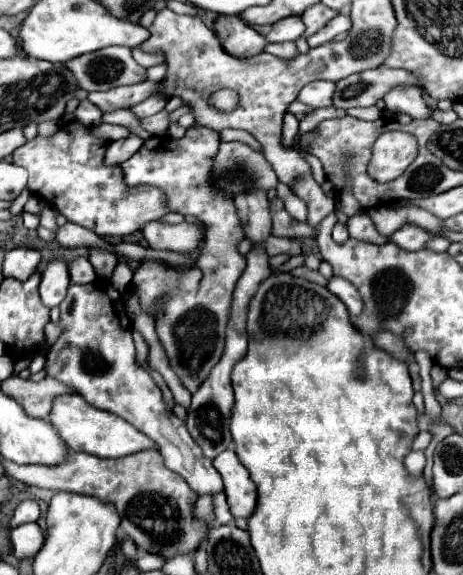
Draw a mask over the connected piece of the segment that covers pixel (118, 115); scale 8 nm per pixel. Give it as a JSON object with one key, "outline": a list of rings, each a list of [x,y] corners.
{"outline":[[[116,109],[116,111],[110,111],[110,113],[104,113],[102,117],[102,123],[118,123],[118,125],[128,125],[130,129],[134,129],[138,133],[138,137],[142,137],[144,141],[150,139],[150,135],[140,129],[140,121],[128,113],[128,109]]]}

